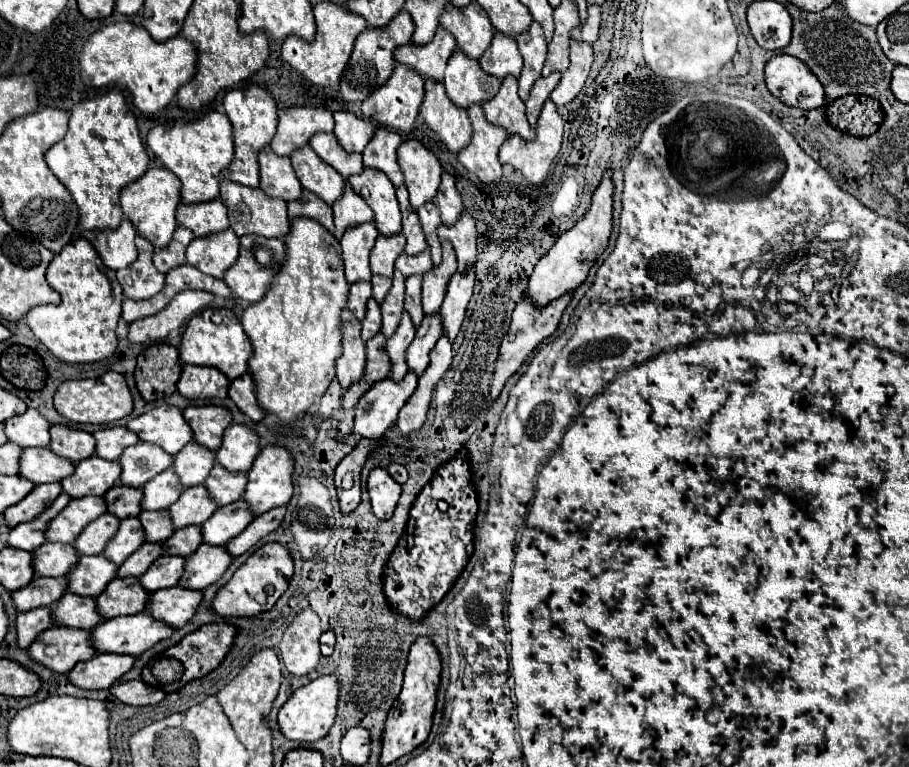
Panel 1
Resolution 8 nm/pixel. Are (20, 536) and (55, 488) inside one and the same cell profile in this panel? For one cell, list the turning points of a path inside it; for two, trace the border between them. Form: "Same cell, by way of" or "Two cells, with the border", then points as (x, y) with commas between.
Two cells, with the border (11, 529), (15, 528), (18, 524), (35, 520), (36, 516), (44, 512), (62, 493)

